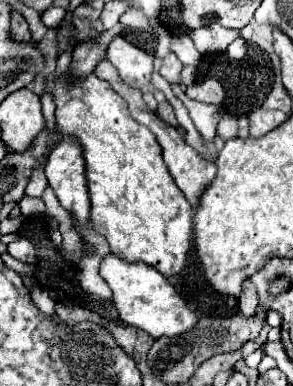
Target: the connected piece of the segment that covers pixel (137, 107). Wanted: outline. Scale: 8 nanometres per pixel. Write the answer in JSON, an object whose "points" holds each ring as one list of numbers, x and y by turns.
{"points":[[103,60,103,62,99,64,99,68,95,70,95,74,97,74,99,78,109,80,109,82,111,82,111,86,115,88,115,92,127,100,131,116,133,116,139,124,147,126,147,128,155,134,157,142,159,142,159,144,161,144,161,148,163,148,163,158,165,158,165,164,167,164,167,168,169,168,169,174,173,176,173,180,177,182,177,186,183,190,183,194,187,196,187,200,191,202,191,206,193,206,193,208,197,208,197,204,199,204,199,196,201,196,201,192,203,192,203,186,207,186,207,184,215,178,217,166,215,166,215,164,211,164,211,162,201,160,201,158,197,156,197,152,195,152,195,150,193,150,193,148,183,140,183,136,179,134,179,130,177,130,177,128,171,128,171,126,167,126,163,120,159,120,159,118,157,118,157,114,155,114,153,110,149,110,149,108,147,108,147,104,143,102,143,94,141,94,141,90,135,90,135,88,131,88,131,86,123,84,123,80,119,80,119,74,115,72,115,68,113,68,107,60]]}

